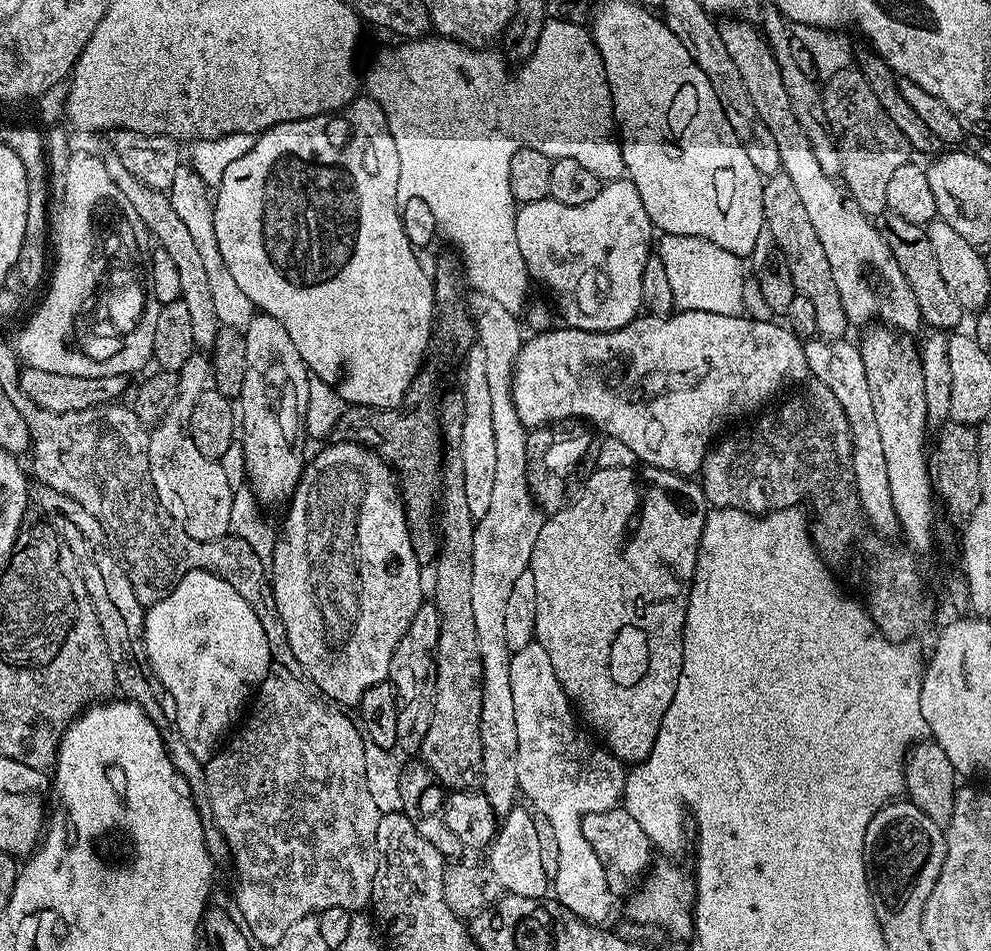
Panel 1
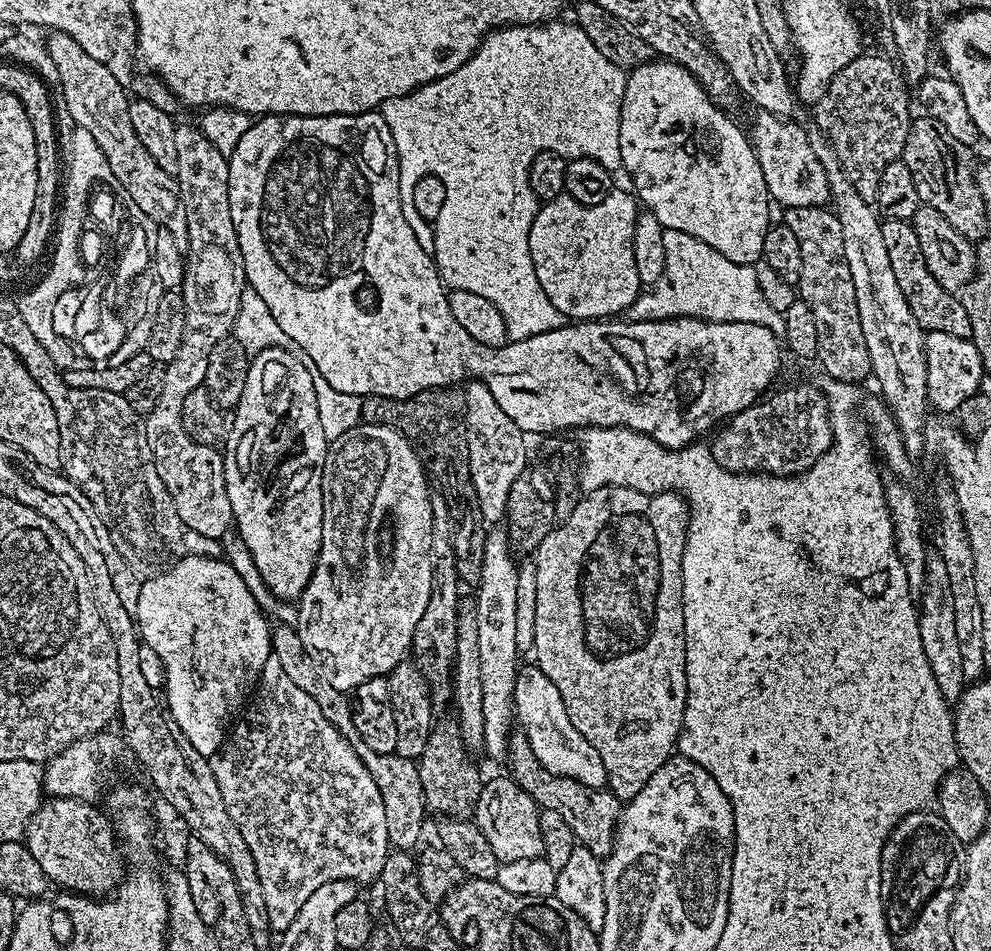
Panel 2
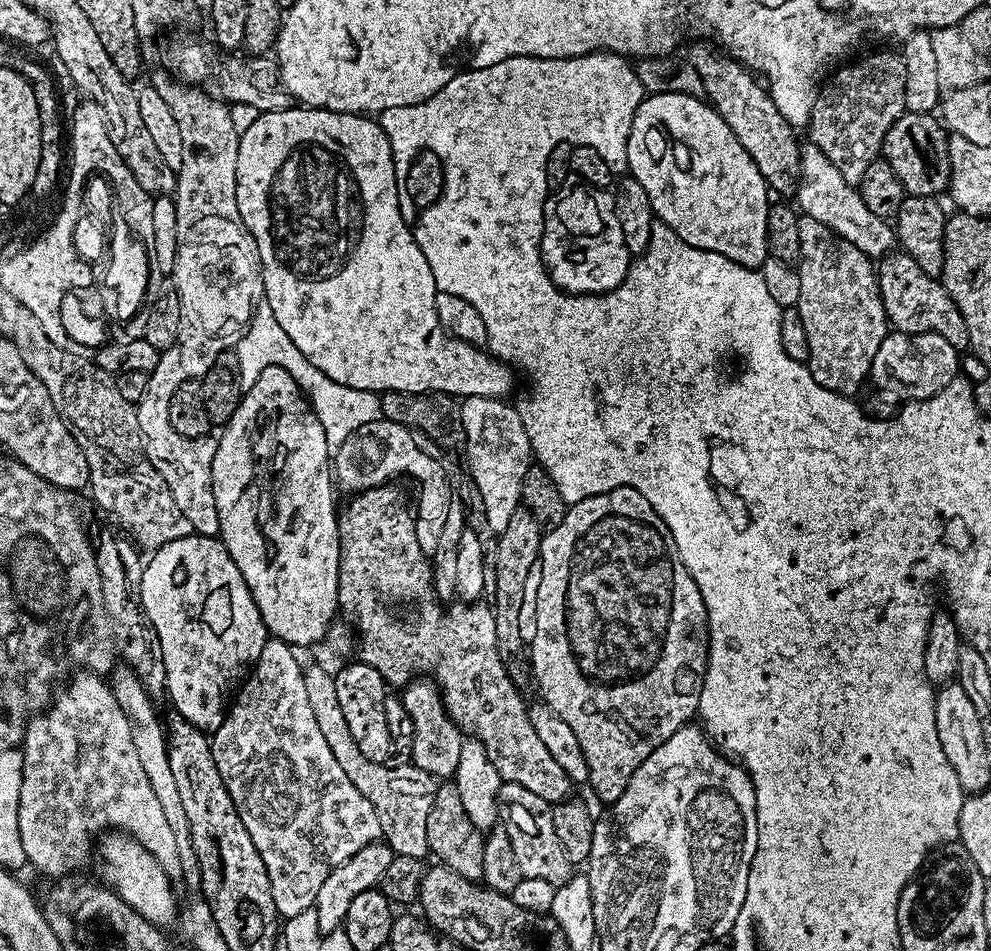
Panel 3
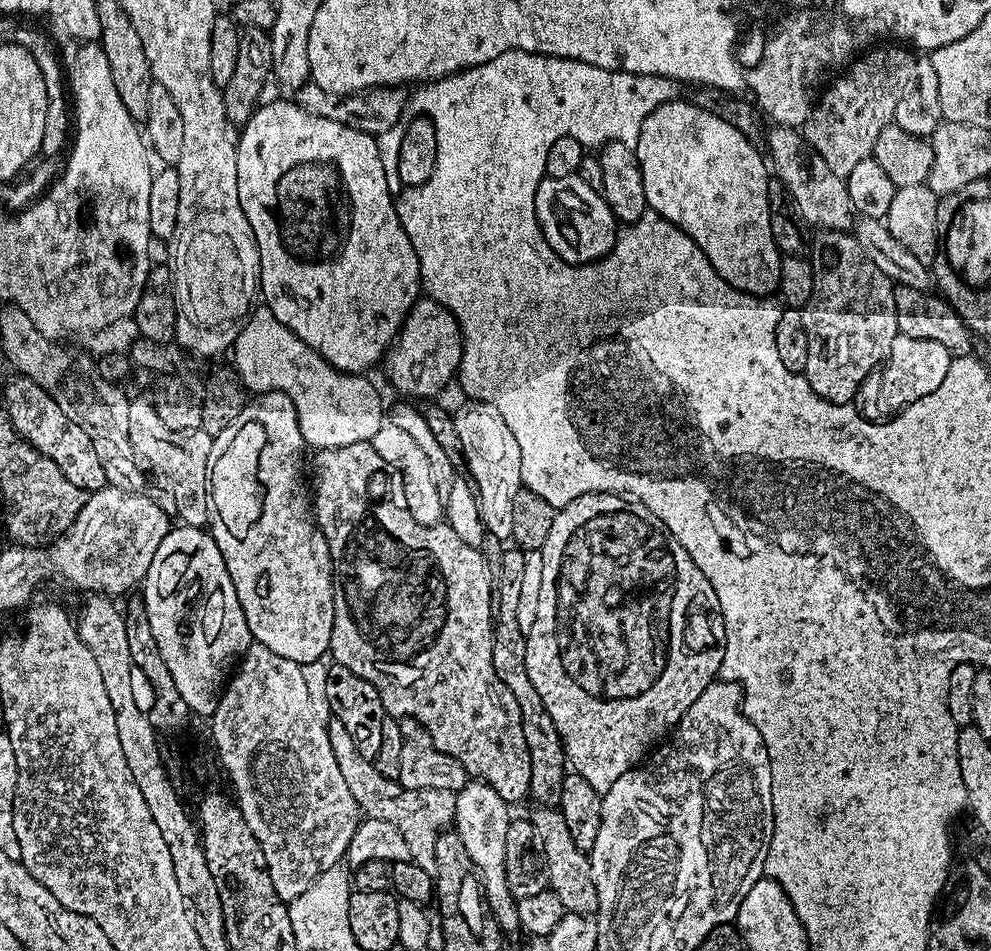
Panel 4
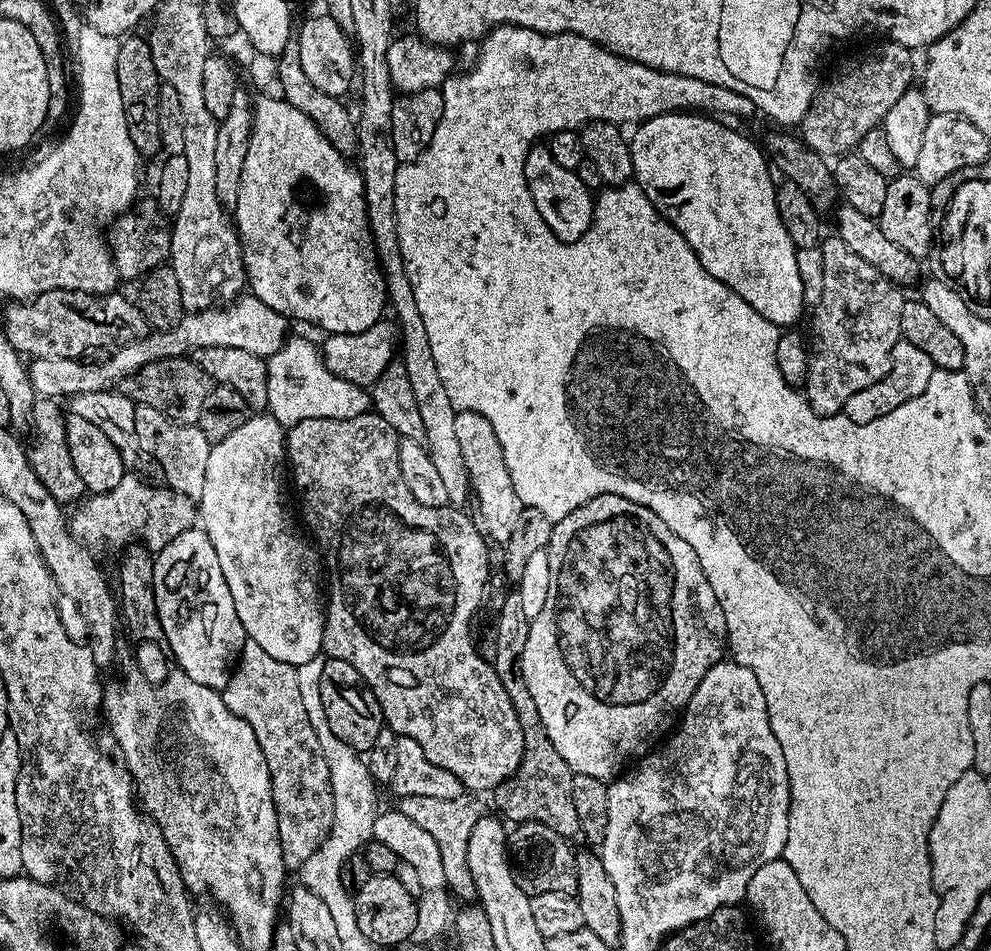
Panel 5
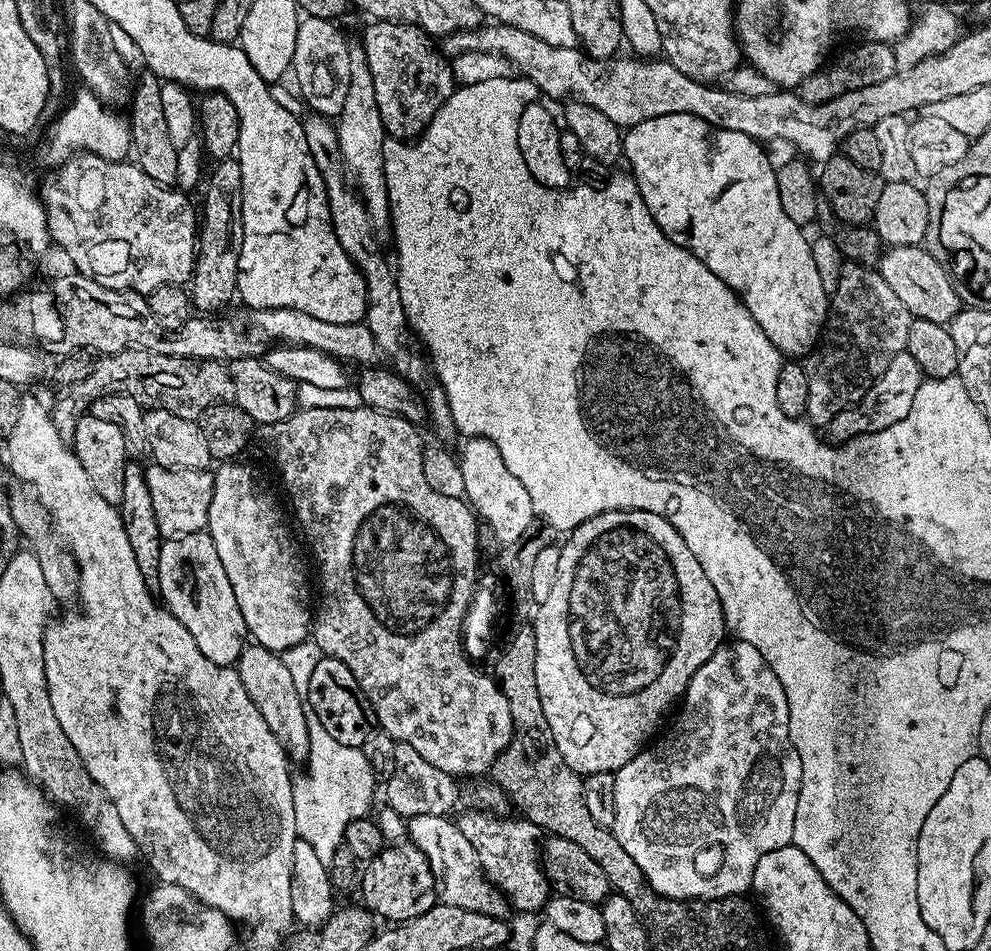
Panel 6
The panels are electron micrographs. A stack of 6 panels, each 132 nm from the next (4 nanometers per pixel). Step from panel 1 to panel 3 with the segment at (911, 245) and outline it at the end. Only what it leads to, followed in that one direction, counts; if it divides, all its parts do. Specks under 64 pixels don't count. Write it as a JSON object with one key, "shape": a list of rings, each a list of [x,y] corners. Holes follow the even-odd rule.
{"shape":[[[893,251],[879,261],[876,281],[880,287],[882,306],[888,315],[889,325],[895,331],[914,334],[938,334],[950,342],[957,350],[968,348],[970,330],[966,330],[966,322],[958,310],[958,306],[944,289],[937,277],[926,274],[918,262],[908,252]]]}

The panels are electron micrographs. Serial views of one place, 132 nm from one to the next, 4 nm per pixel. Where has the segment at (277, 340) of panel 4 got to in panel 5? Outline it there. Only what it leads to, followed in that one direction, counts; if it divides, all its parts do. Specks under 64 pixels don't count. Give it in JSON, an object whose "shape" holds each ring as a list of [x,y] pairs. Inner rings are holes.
{"shape":[[[293,335],[284,341],[284,345],[272,356],[267,357],[268,365],[268,407],[267,411],[285,429],[290,429],[298,422],[306,422],[308,418],[354,418],[358,414],[369,411],[370,396],[365,389],[354,382],[346,382],[346,378],[338,378],[324,364],[321,349],[316,348],[308,340]]]}

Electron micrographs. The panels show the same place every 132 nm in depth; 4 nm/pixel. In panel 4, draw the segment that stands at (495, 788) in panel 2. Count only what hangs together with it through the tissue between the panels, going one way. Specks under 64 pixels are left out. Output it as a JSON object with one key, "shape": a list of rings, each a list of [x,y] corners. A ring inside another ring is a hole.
{"shape":[[[536,806],[530,813],[530,819],[536,839],[544,849],[544,861],[548,864],[548,888],[558,898],[562,898],[565,912],[576,912],[580,916],[592,916],[598,907],[598,890],[592,877],[592,861],[589,853],[578,850],[574,838],[566,826],[566,818],[562,818],[559,807]]]}

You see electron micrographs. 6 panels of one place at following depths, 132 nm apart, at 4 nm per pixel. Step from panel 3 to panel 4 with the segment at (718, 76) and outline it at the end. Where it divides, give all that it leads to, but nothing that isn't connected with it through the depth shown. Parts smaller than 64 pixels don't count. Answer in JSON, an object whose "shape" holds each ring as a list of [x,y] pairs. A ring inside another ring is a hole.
{"shape":[[[772,126],[767,129],[766,141],[768,140],[768,148],[772,151],[772,160],[770,156],[770,168],[778,179],[784,183],[783,191],[786,193],[787,199],[792,201],[797,212],[800,214],[800,219],[805,225],[815,227],[820,230],[829,232],[847,232],[854,224],[854,209],[850,202],[850,194],[848,193],[848,182],[845,177],[834,174],[834,170],[830,170],[830,166],[826,166],[826,161],[822,159],[822,154],[815,152],[808,141],[797,129],[786,128],[783,126]]]}

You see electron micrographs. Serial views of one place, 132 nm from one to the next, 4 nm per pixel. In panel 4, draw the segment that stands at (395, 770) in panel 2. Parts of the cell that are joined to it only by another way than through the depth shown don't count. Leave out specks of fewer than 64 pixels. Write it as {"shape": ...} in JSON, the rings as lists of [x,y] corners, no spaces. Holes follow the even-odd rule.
{"shape":[[[331,717],[327,725],[338,770],[341,771],[346,786],[349,787],[351,797],[358,802],[361,813],[367,819],[390,822],[396,826],[410,849],[412,860],[421,866],[422,870],[435,875],[437,838],[455,821],[456,793],[450,790],[414,790],[402,787],[399,781],[380,775],[373,761],[362,758],[362,754],[355,749],[354,742],[350,741],[346,726],[336,717]]]}

